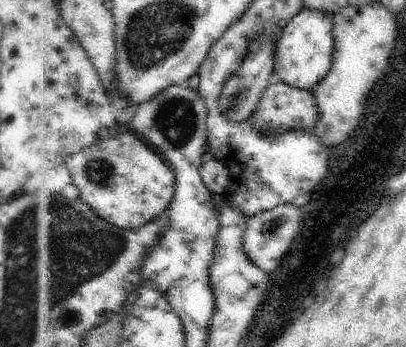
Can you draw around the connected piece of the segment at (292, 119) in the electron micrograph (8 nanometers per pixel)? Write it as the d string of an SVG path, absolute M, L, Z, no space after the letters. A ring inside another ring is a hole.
M275 81L263 95L254 112L255 129L266 138L276 138L288 132L314 130L320 119L320 110L313 92L292 87L289 83Z

